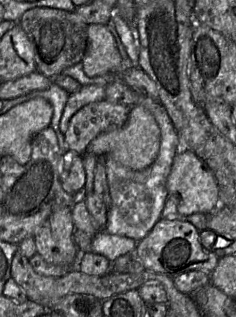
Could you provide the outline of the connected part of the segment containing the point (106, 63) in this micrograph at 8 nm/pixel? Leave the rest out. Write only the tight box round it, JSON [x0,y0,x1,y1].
[82,25,123,77]

